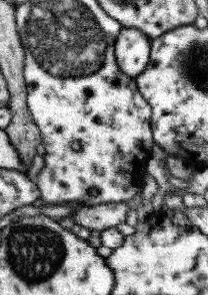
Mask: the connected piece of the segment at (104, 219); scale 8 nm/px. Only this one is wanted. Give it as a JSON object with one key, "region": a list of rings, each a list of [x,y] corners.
{"region":[[[108,202],[89,206],[75,204],[71,214],[74,223],[89,230],[104,231],[126,221],[126,213],[132,209],[124,202]]]}

